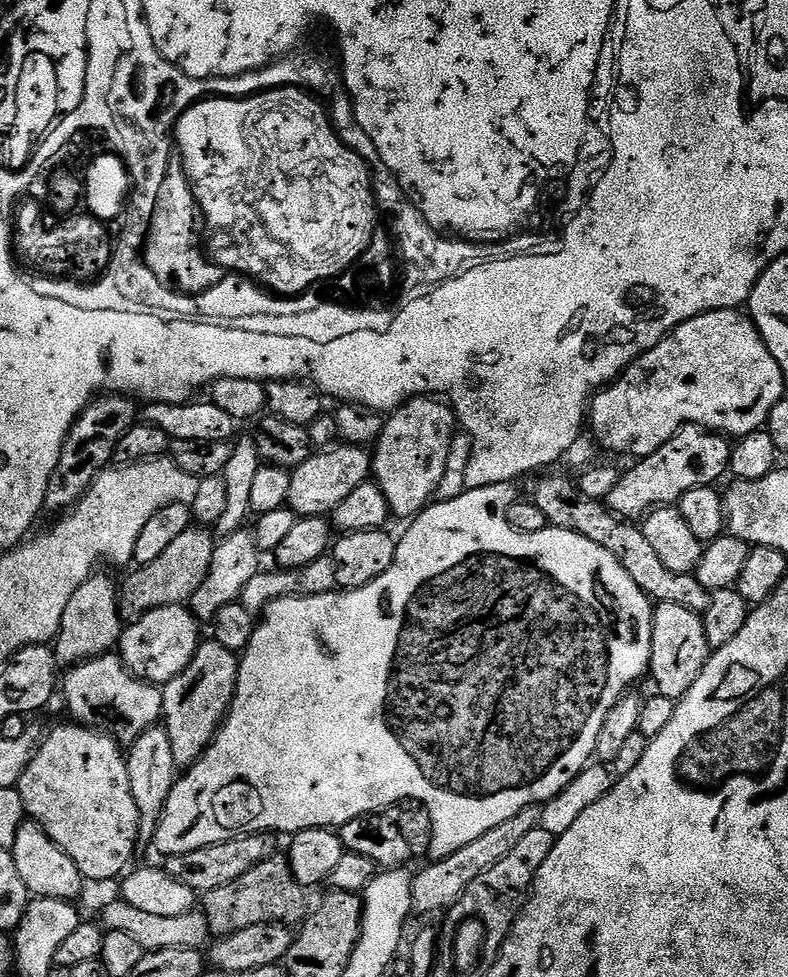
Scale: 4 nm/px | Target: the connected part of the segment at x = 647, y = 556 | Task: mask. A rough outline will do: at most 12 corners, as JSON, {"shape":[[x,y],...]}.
{"shape":[[568,476],[538,481],[551,527],[613,552],[651,599],[701,614],[712,595],[670,570],[637,523]]}

